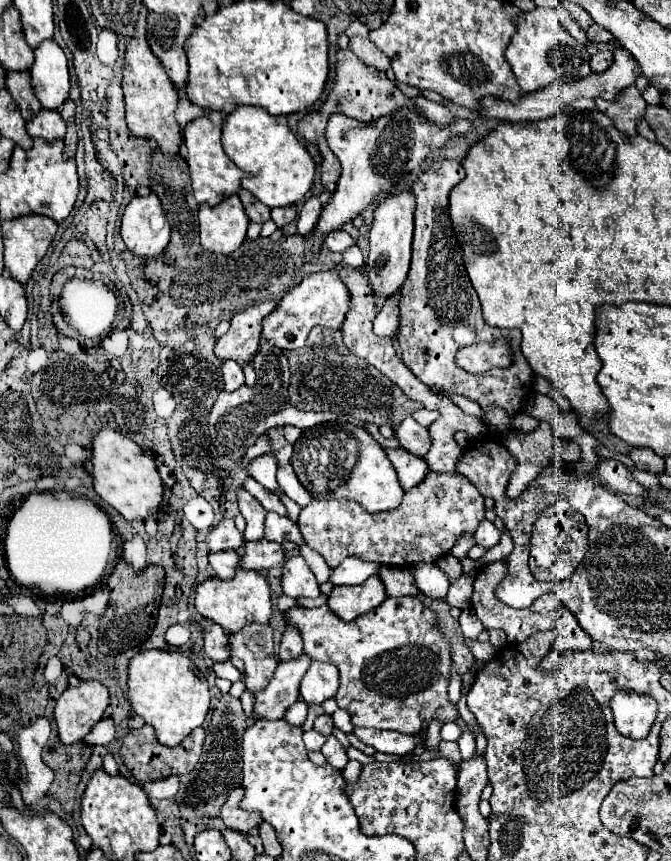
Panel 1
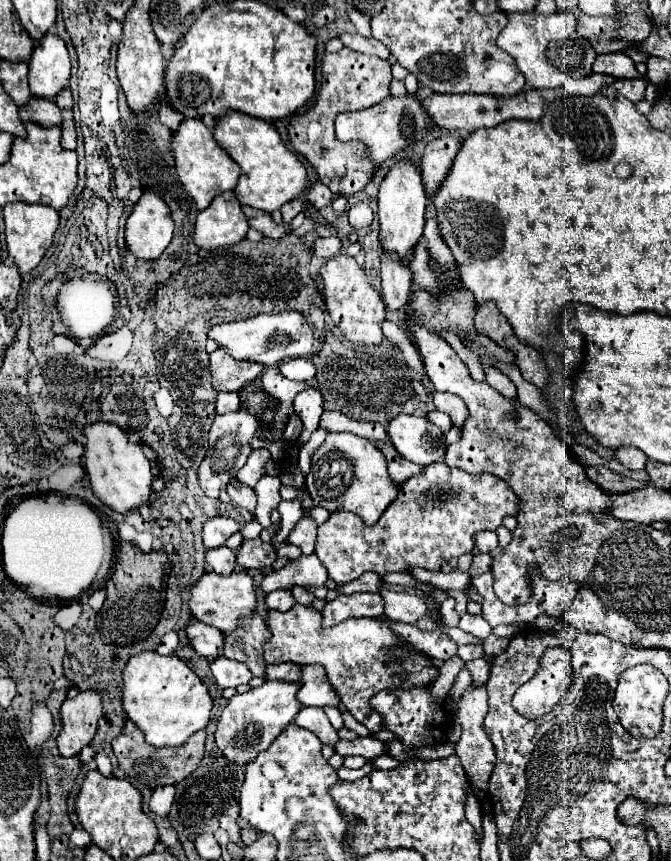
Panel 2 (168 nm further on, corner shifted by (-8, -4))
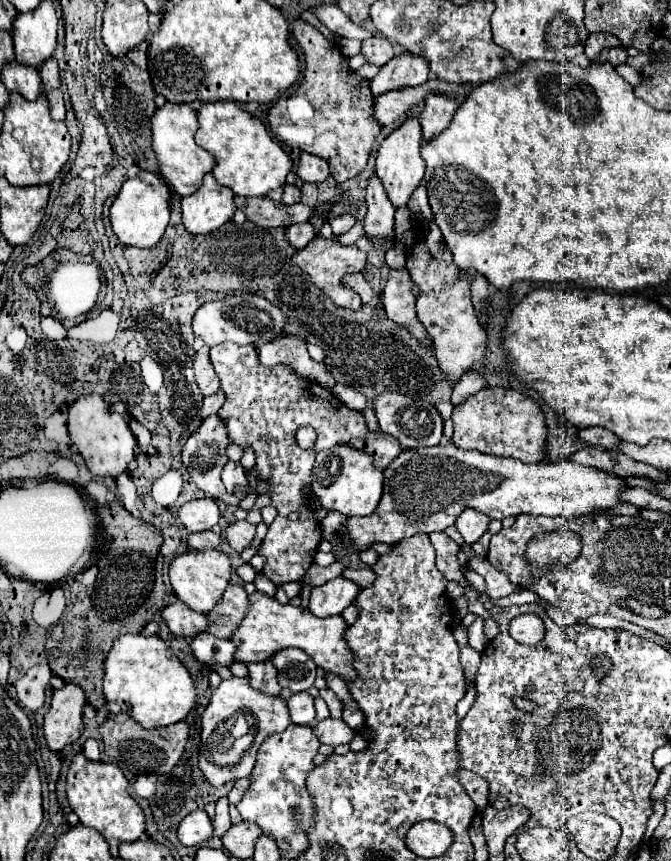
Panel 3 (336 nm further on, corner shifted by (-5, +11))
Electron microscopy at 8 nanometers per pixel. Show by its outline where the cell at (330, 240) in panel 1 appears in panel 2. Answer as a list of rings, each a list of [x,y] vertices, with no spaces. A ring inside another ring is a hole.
[[[338,236],[318,238],[314,242],[314,256],[320,256],[320,258],[332,258],[340,250],[342,250],[342,238],[338,238]]]

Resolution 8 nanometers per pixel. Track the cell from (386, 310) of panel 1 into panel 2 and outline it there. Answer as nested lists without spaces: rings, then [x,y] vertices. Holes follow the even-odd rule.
[[[380,256],[380,278],[382,278],[382,298],[388,310],[398,312],[408,304],[408,296],[412,292],[412,272],[408,268],[400,268],[392,256]]]

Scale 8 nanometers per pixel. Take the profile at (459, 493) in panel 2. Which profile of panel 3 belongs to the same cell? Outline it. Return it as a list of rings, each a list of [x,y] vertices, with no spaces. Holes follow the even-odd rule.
[[[447,443],[447,445],[437,445],[437,447],[417,447],[417,449],[403,449],[391,463],[389,467],[383,471],[385,473],[385,489],[383,489],[383,497],[375,509],[373,515],[369,517],[347,517],[347,525],[345,529],[349,531],[351,535],[351,547],[337,547],[333,545],[335,549],[335,555],[339,557],[345,557],[347,553],[359,553],[359,551],[365,551],[369,549],[371,543],[375,541],[381,541],[381,543],[397,543],[405,537],[413,537],[417,533],[433,533],[433,531],[445,531],[449,525],[453,525],[453,521],[461,515],[461,511],[465,511],[467,507],[469,509],[475,509],[475,511],[481,511],[485,515],[489,515],[491,519],[505,519],[505,517],[517,517],[521,513],[527,513],[527,515],[547,515],[547,517],[559,517],[559,515],[565,515],[565,517],[579,517],[579,515],[587,515],[587,513],[593,513],[593,511],[605,511],[607,507],[613,507],[619,501],[617,493],[621,487],[625,487],[623,479],[613,475],[613,473],[597,473],[597,469],[585,469],[585,465],[577,465],[577,463],[571,463],[571,461],[563,461],[563,463],[521,463],[517,459],[509,459],[509,457],[497,457],[497,455],[485,455],[485,453],[479,453],[479,451],[465,451],[465,449],[459,449],[455,447],[453,443]]]

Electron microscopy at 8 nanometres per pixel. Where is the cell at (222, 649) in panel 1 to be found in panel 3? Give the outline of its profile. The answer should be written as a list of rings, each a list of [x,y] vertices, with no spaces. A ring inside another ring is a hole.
[[[175,601],[175,603],[167,605],[161,611],[161,617],[163,617],[163,621],[167,623],[167,627],[173,635],[195,637],[197,633],[201,633],[201,629],[207,631],[205,615],[189,609],[183,601]]]

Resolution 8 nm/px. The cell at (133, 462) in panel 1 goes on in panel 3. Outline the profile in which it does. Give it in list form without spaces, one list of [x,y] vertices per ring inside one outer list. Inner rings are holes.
[[[83,395],[67,407],[67,429],[71,441],[83,455],[93,475],[117,477],[129,471],[129,463],[135,459],[137,441],[129,429],[129,423],[115,413],[99,395]]]

